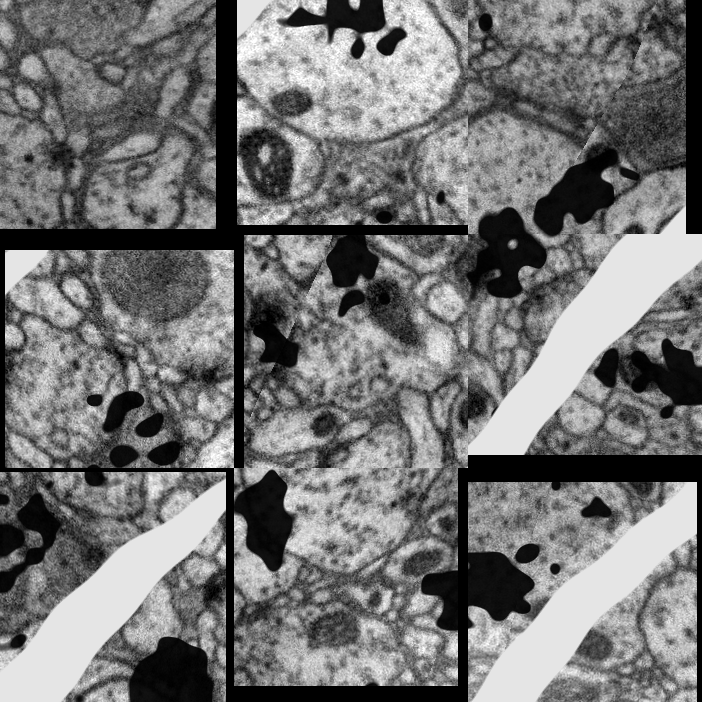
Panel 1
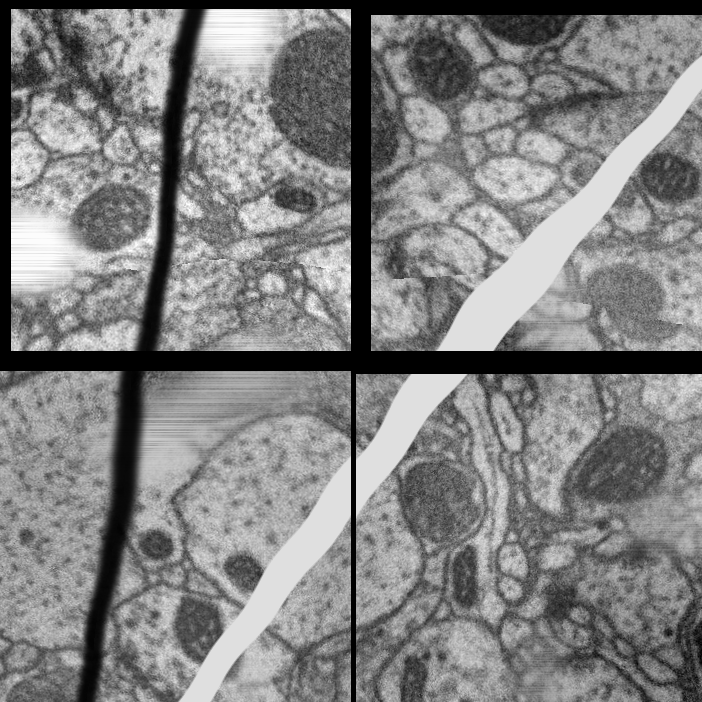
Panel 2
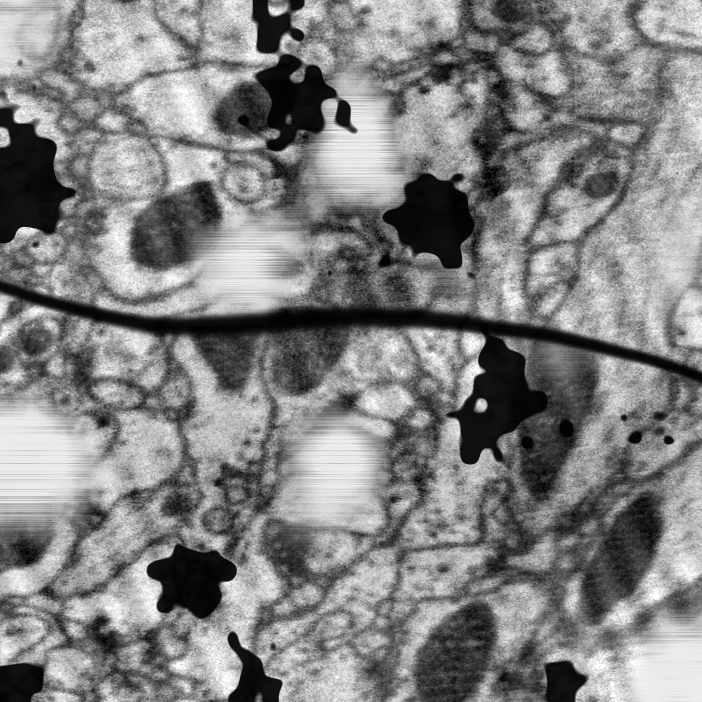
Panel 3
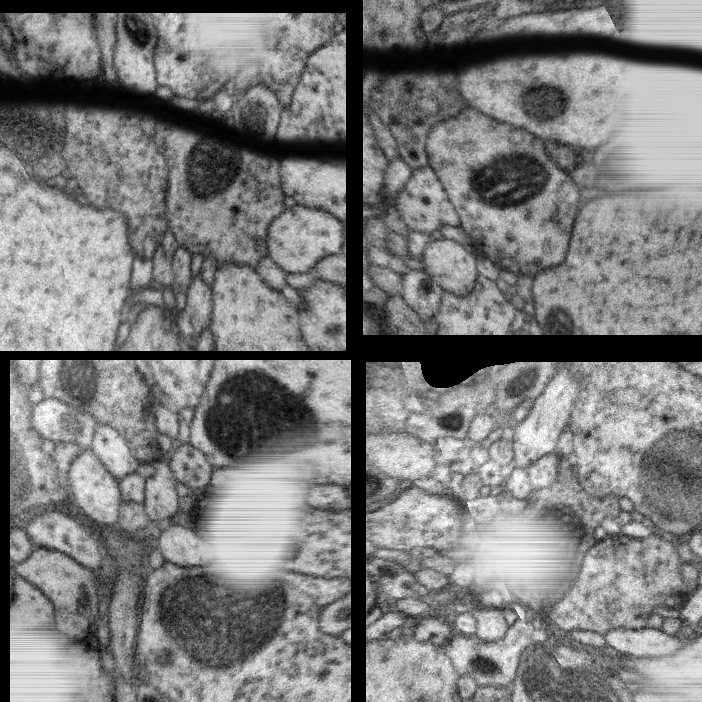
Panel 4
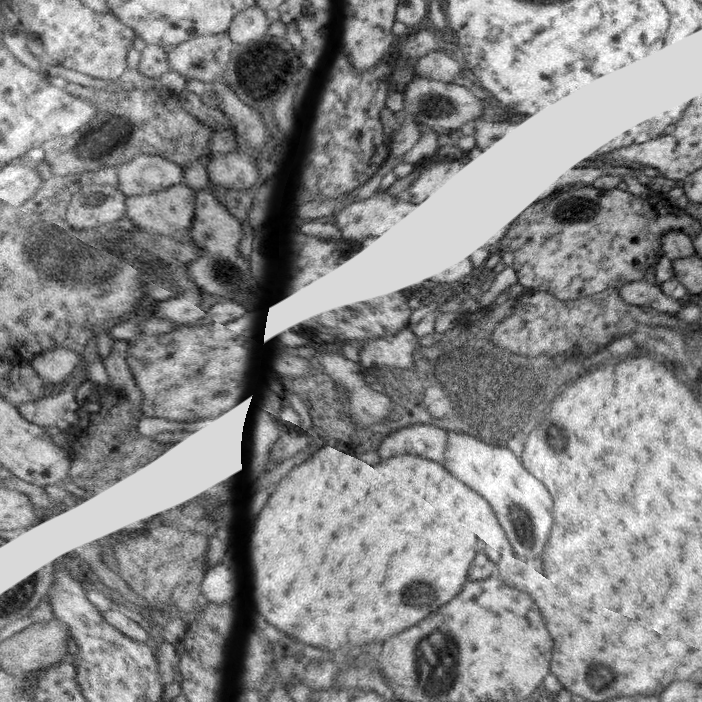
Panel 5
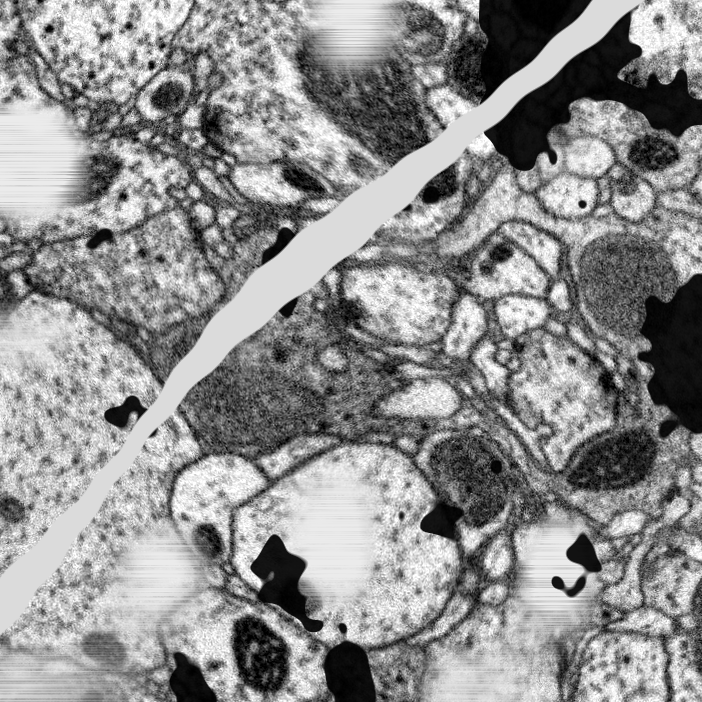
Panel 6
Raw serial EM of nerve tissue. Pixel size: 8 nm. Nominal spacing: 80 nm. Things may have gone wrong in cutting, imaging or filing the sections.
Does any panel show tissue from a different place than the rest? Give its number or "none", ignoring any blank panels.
3

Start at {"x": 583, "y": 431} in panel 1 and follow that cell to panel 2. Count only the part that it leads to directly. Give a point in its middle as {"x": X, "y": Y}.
{"x": 508, "y": 179}

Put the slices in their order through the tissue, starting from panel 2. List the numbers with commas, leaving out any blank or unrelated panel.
2, 4, 6, 1, 5

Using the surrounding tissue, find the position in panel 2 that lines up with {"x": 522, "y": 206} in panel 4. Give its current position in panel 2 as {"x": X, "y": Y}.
{"x": 180, "y": 635}

